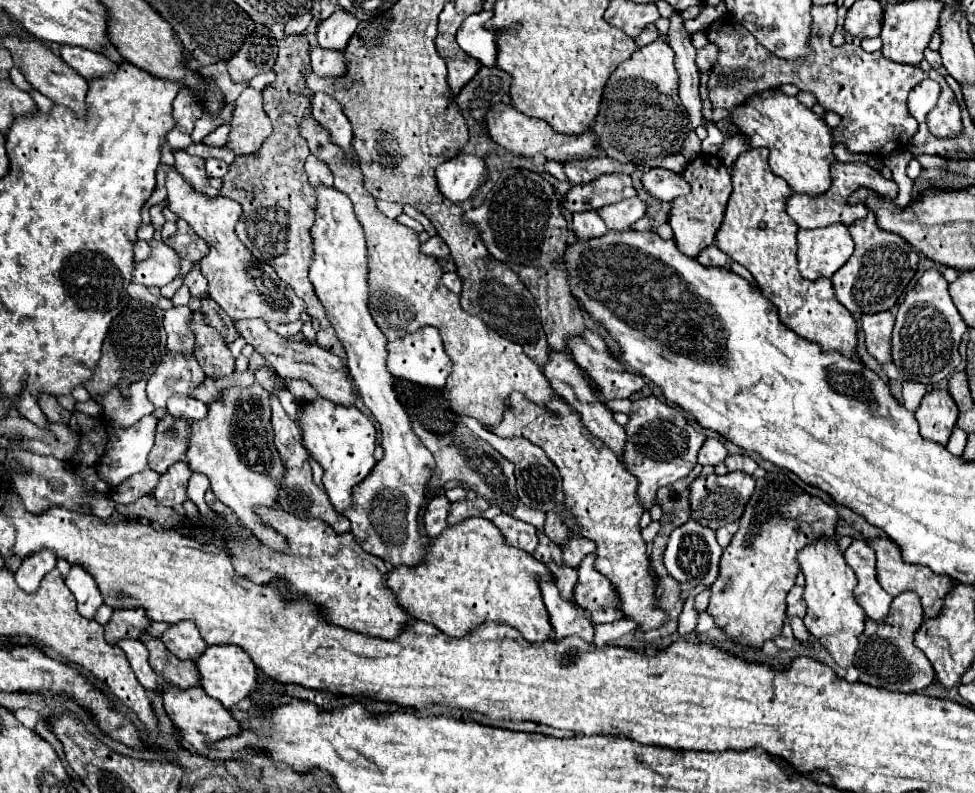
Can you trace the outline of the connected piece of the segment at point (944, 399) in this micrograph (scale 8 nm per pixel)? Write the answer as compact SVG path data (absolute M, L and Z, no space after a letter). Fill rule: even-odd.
M932 389L922 397L916 409L916 419L920 423L920 435L924 439L946 445L954 425L956 425L956 403L944 389Z

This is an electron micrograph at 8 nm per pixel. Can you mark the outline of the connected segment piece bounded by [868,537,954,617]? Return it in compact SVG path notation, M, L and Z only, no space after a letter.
M876 537L876 539L868 539L868 545L876 551L876 579L882 585L882 589L890 595L900 595L902 591L914 591L918 593L922 607L924 607L924 615L926 617L936 617L936 613L940 611L940 605L946 597L946 593L952 589L952 579L948 579L946 575L936 575L932 573L928 567L922 565L908 565L900 559L900 549L888 539L888 537Z

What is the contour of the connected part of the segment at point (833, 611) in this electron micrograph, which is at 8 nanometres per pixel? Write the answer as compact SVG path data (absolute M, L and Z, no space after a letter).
M816 539L808 543L802 551L798 551L798 563L806 577L804 587L804 601L806 601L806 617L804 625L808 631L822 643L822 647L828 649L828 653L834 657L834 661L840 667L852 667L854 665L854 653L858 649L858 635L864 629L866 613L854 599L854 587L856 587L856 575L844 561L844 555L836 543L836 539Z

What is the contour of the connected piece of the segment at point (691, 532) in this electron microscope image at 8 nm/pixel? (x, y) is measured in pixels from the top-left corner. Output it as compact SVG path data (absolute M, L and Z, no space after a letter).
M690 519L672 531L664 551L664 565L678 583L686 583L690 587L698 587L698 585L710 587L718 577L720 555L722 555L722 547L716 541L716 533Z

